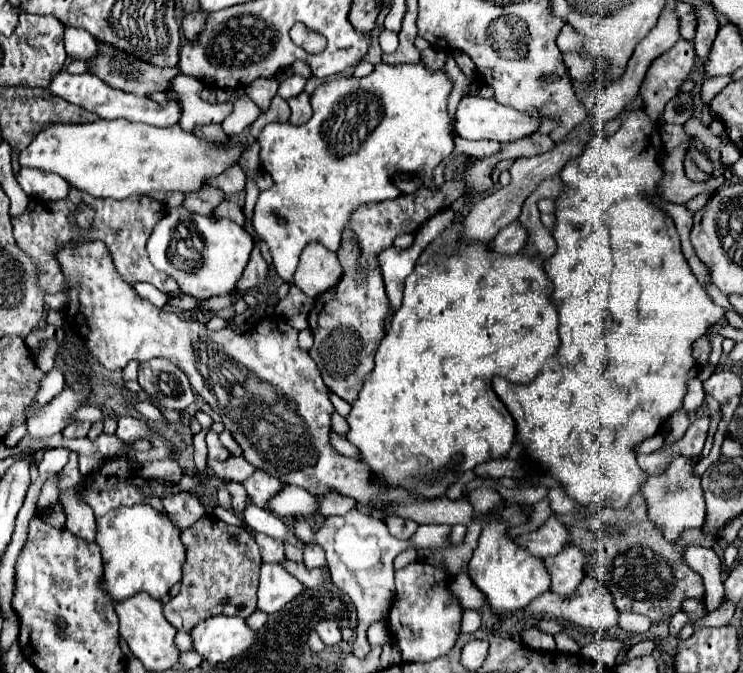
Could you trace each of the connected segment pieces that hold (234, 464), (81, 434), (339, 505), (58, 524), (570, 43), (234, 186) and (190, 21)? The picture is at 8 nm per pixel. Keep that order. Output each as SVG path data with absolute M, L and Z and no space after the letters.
M229 456L225 462L209 462L207 458L207 470L211 470L217 478L231 478L231 480L243 480L251 476L257 468L251 466L245 458L241 456Z
M71 422L65 430L63 430L63 436L65 438L85 438L87 432L91 428L91 422Z
M329 490L325 496L319 496L319 506L315 514L321 518L329 518L335 514L347 514L349 510L353 510L353 506L355 506L353 498L345 498L343 494Z
M57 500L55 504L49 504L47 508L49 508L49 510L47 510L47 514L43 516L43 520L45 520L47 524L55 526L55 528L65 528L65 520L67 520L67 516L65 516L65 510L63 510L61 502Z
M563 26L557 36L557 46L561 52L579 52L579 40L581 36L571 26Z
M239 164L229 166L229 170L225 170L225 172L227 172L227 178L214 177L209 180L209 184L221 188L225 194L241 192L241 190L245 188L245 174L243 174L243 170L239 168Z
M189 14L187 18L183 18L181 22L181 28L183 28L183 36L187 42L195 42L199 36L201 36L201 30L205 30L205 22L201 22L203 18L197 14Z

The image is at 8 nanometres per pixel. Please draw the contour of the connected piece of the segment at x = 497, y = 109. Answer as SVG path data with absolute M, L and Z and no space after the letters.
M463 96L457 110L455 110L455 126L453 132L461 138L467 140L497 140L497 142L509 142L509 140L517 140L523 138L531 132L537 130L537 122L539 122L539 114L537 112L517 112L509 106L503 106L495 100L487 100L487 98L479 98L479 96Z

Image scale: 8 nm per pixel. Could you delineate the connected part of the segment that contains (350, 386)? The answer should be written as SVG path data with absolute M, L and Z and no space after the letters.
M343 230L337 258L343 268L341 280L327 292L319 294L313 310L309 312L309 328L315 338L309 354L315 360L325 386L345 402L353 402L361 392L365 376L373 370L373 356L385 336L391 302L385 294L379 270L365 270L365 274L357 274L357 246L353 246L353 234L349 234L349 230Z

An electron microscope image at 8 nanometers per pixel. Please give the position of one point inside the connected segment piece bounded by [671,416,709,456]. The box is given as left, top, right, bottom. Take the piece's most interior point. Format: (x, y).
(691, 444)

